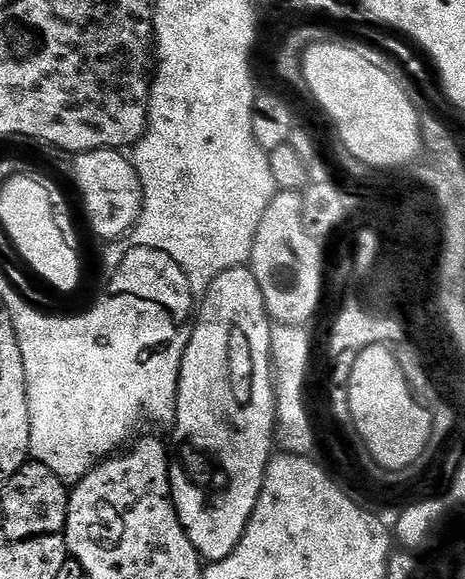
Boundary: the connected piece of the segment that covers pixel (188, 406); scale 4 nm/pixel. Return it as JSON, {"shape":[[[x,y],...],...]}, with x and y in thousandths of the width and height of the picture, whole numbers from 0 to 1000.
{"shape":[[[516,461],[495,465],[467,482],[458,482],[445,496],[424,527],[424,539],[415,549],[415,566],[409,570],[398,613],[389,627],[385,642],[385,660],[381,661],[381,689],[376,691],[376,724],[372,743],[376,741],[376,775],[372,769],[372,788],[368,800],[368,860],[376,870],[381,889],[389,896],[389,910],[398,910],[398,924],[406,924],[406,938],[428,955],[439,971],[452,972],[484,965],[518,938],[518,924],[527,924],[527,910],[553,876],[553,862],[561,855],[566,826],[574,822],[574,801],[587,788],[587,770],[596,762],[596,729],[591,725],[591,639],[583,622],[583,579],[587,573],[587,556],[574,546],[570,516],[561,509],[561,496],[553,496],[553,482],[540,473],[538,463]]]}

